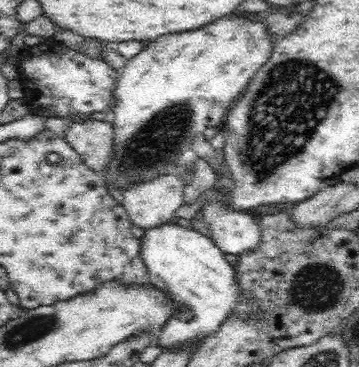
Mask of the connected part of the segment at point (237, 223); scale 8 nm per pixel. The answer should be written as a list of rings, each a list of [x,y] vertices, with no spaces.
[[[222,201],[205,203],[201,218],[209,227],[209,237],[224,253],[242,255],[259,244],[262,232],[258,218],[231,209]]]

